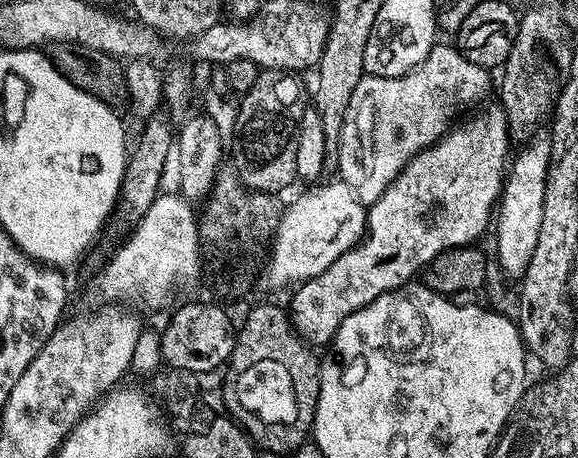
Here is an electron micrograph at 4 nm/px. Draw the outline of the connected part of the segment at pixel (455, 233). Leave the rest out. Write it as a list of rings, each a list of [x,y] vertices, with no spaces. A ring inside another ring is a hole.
[[[498,103],[487,105],[483,106],[485,109],[481,113],[476,113],[473,117],[465,116],[432,145],[415,153],[380,197],[367,206],[366,235],[352,248],[338,255],[338,259],[334,259],[334,263],[330,263],[330,267],[326,267],[322,275],[314,275],[309,281],[301,281],[295,286],[293,293],[296,294],[292,297],[292,305],[290,304],[290,316],[293,329],[303,341],[313,347],[324,345],[327,341],[329,344],[346,315],[361,309],[382,293],[409,284],[415,278],[412,276],[415,273],[417,276],[442,251],[479,242],[484,228],[487,225],[489,228],[493,220],[494,206],[500,200],[506,166],[510,161],[510,134],[504,109]]]

